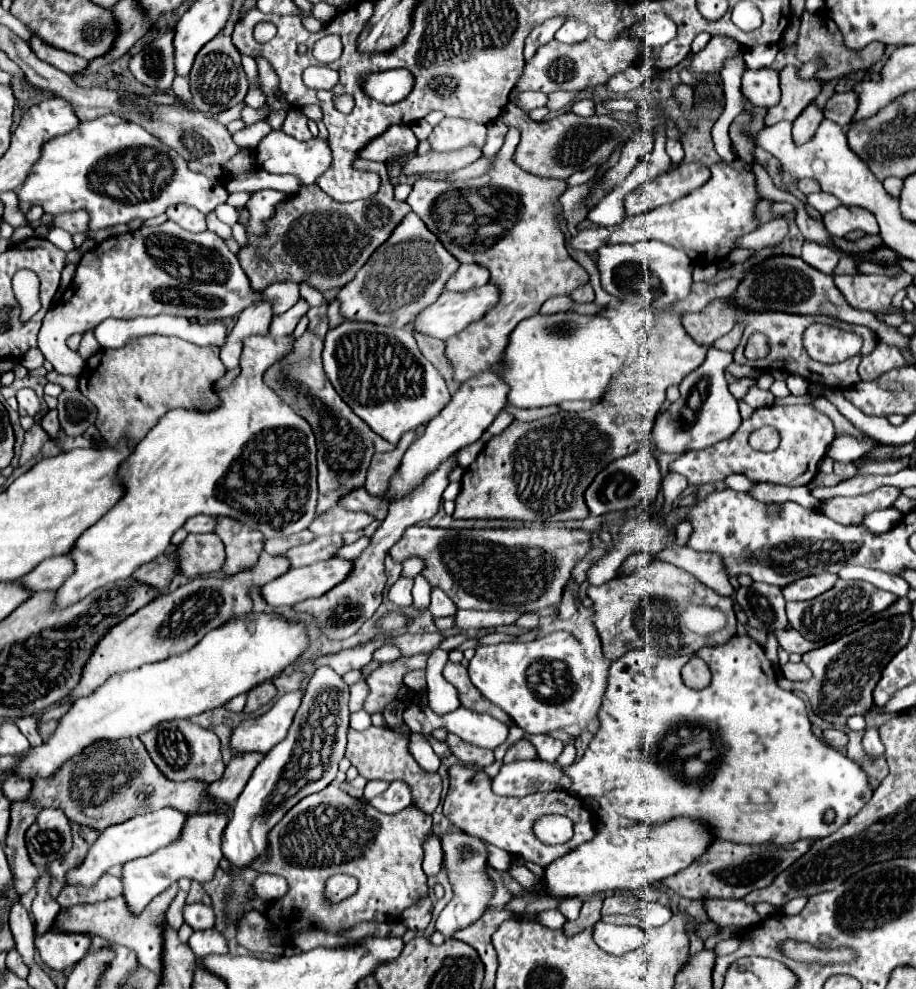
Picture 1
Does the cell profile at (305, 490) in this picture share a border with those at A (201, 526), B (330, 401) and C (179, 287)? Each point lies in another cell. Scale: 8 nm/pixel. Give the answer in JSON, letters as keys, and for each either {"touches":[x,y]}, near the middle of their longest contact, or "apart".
{"A":{"touches":[199,514]},"B":{"touches":[298,414]},"C":{"touches":[288,309]}}

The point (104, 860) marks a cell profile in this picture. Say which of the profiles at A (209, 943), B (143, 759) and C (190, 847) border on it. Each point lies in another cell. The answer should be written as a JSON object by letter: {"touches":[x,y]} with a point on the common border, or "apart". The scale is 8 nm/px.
{"A":"apart","B":{"touches":[144,813]},"C":{"touches":[162,847]}}

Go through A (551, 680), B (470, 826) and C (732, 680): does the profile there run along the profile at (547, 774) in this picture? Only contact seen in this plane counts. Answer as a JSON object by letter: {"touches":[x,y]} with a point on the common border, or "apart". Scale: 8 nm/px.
{"A":"apart","B":{"touches":[523,796]},"C":{"touches":[568,777]}}

